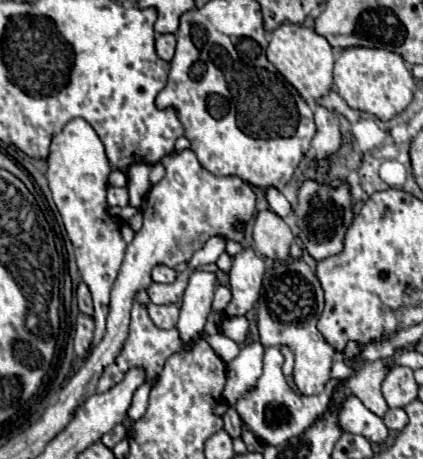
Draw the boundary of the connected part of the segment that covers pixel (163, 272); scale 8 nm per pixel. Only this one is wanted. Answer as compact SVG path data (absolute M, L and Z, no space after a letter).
M158 264L158 266L154 266L154 270L152 270L152 280L154 280L154 282L166 282L166 284L170 284L170 282L176 280L176 272L174 272L174 268L170 268L170 266Z

